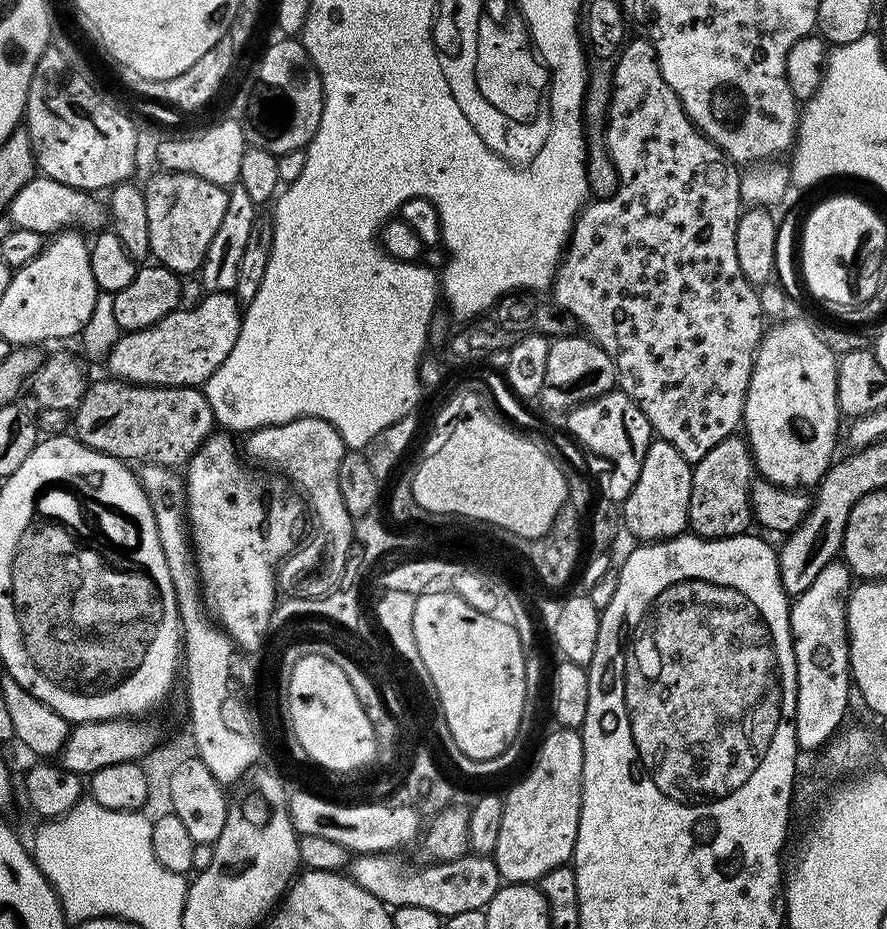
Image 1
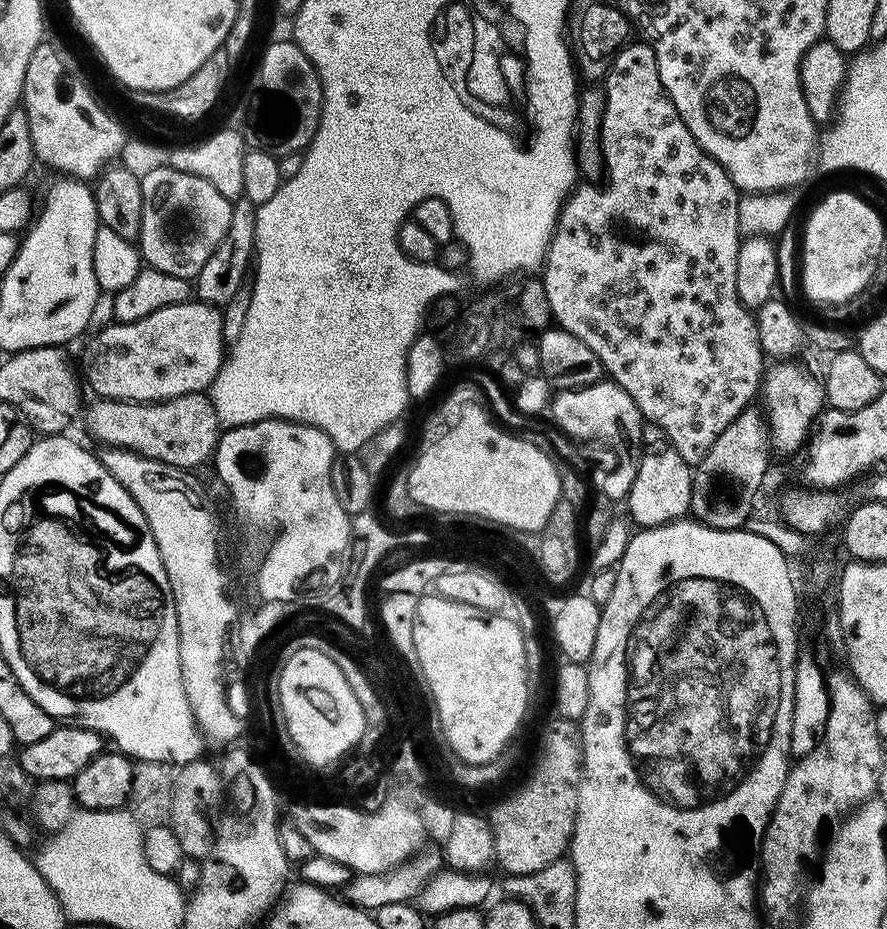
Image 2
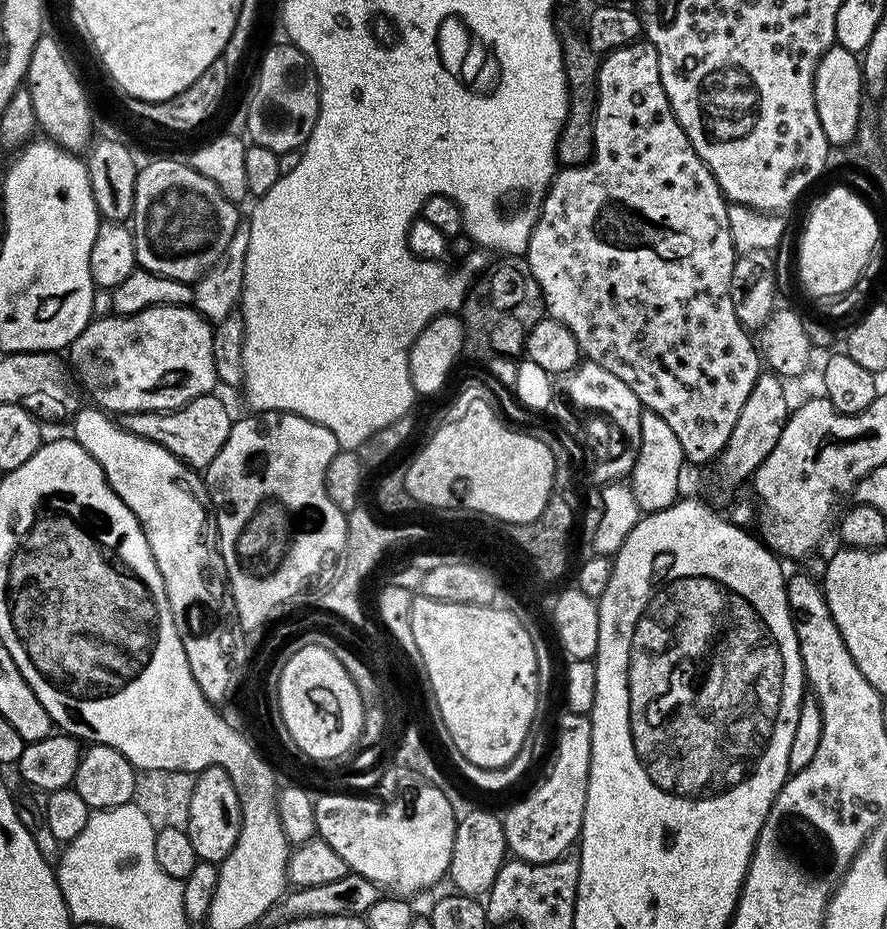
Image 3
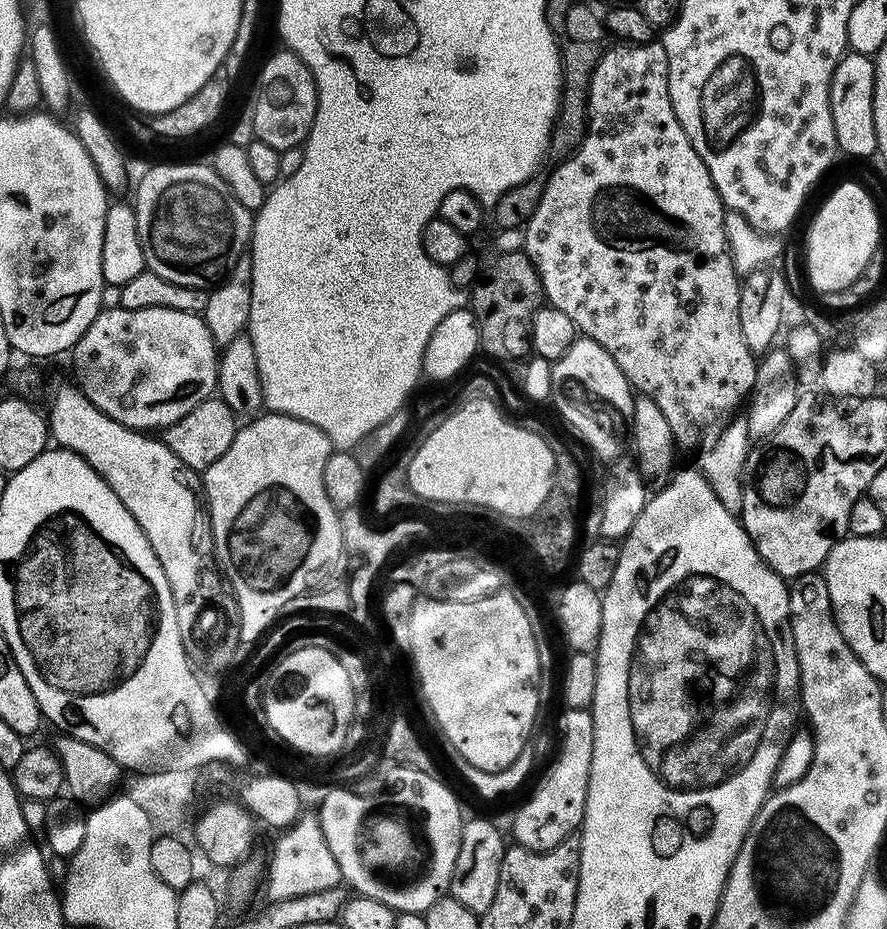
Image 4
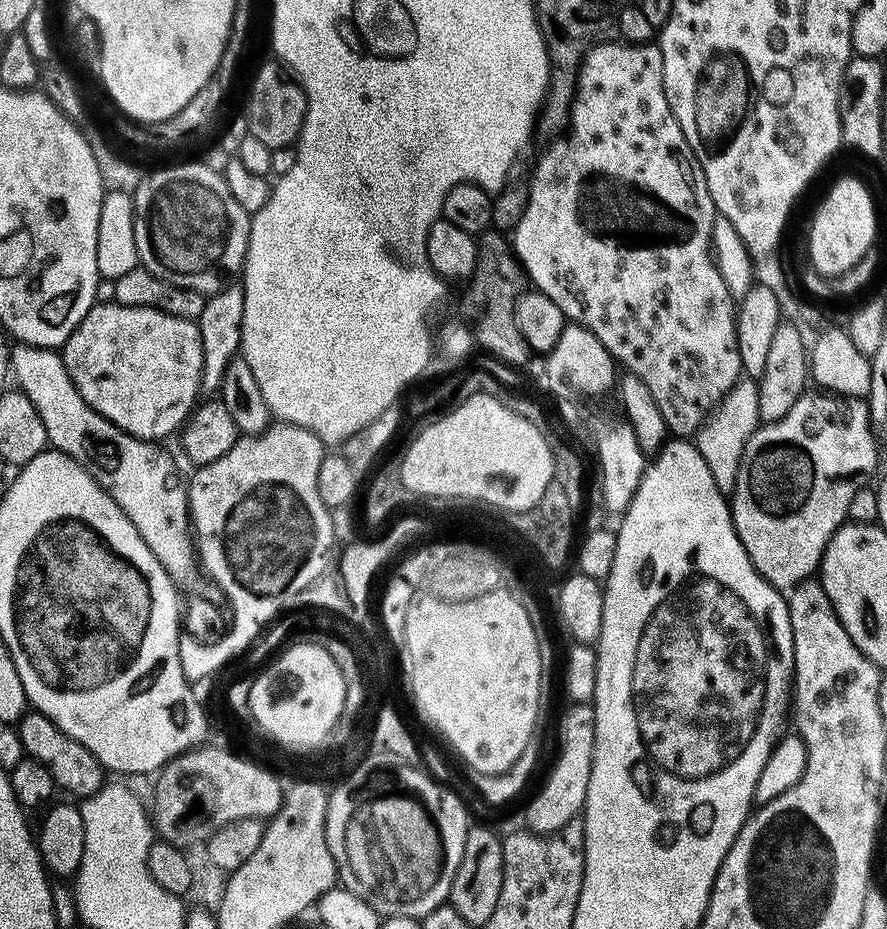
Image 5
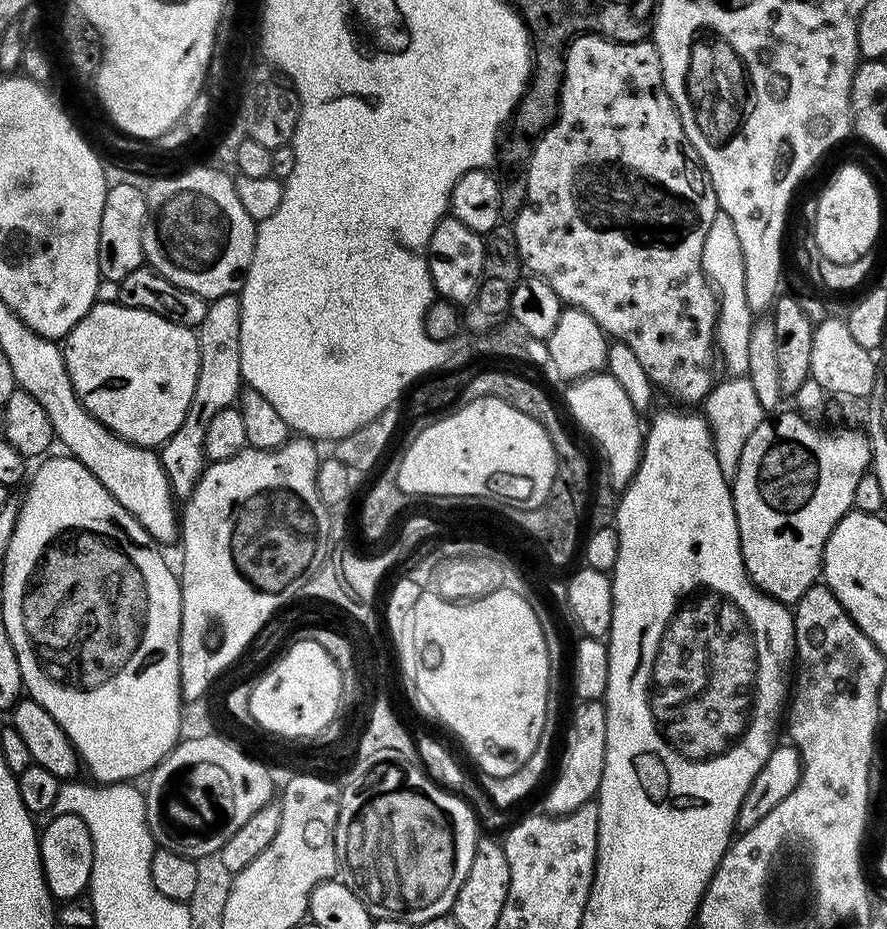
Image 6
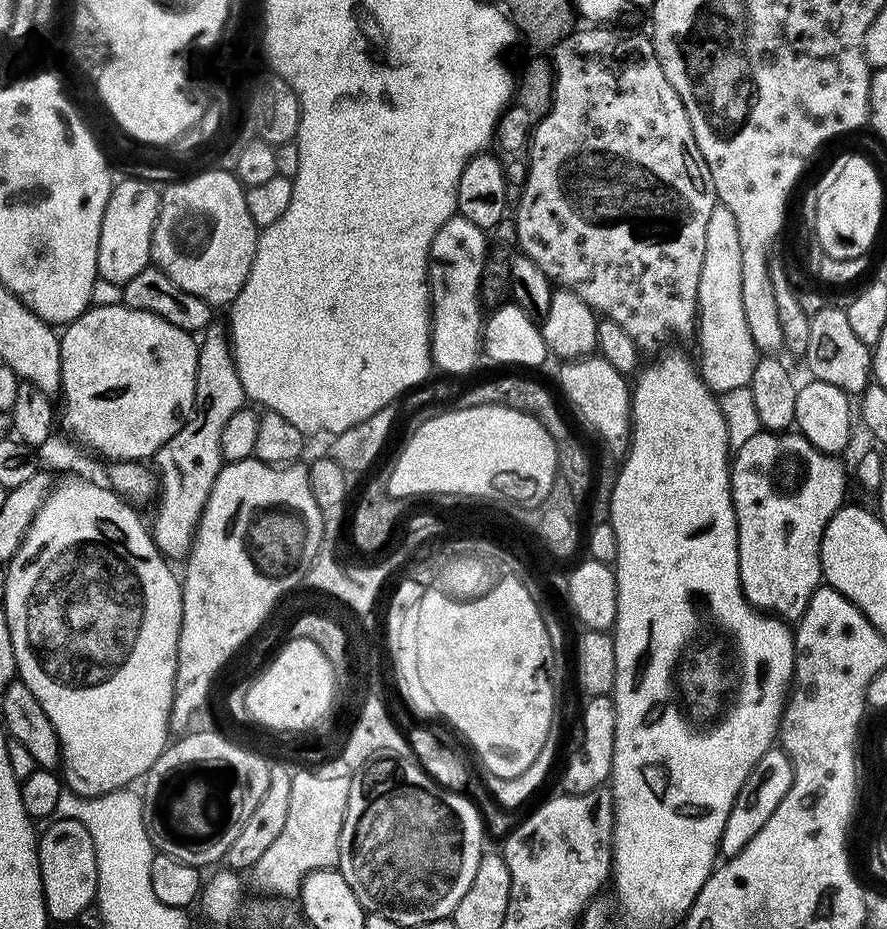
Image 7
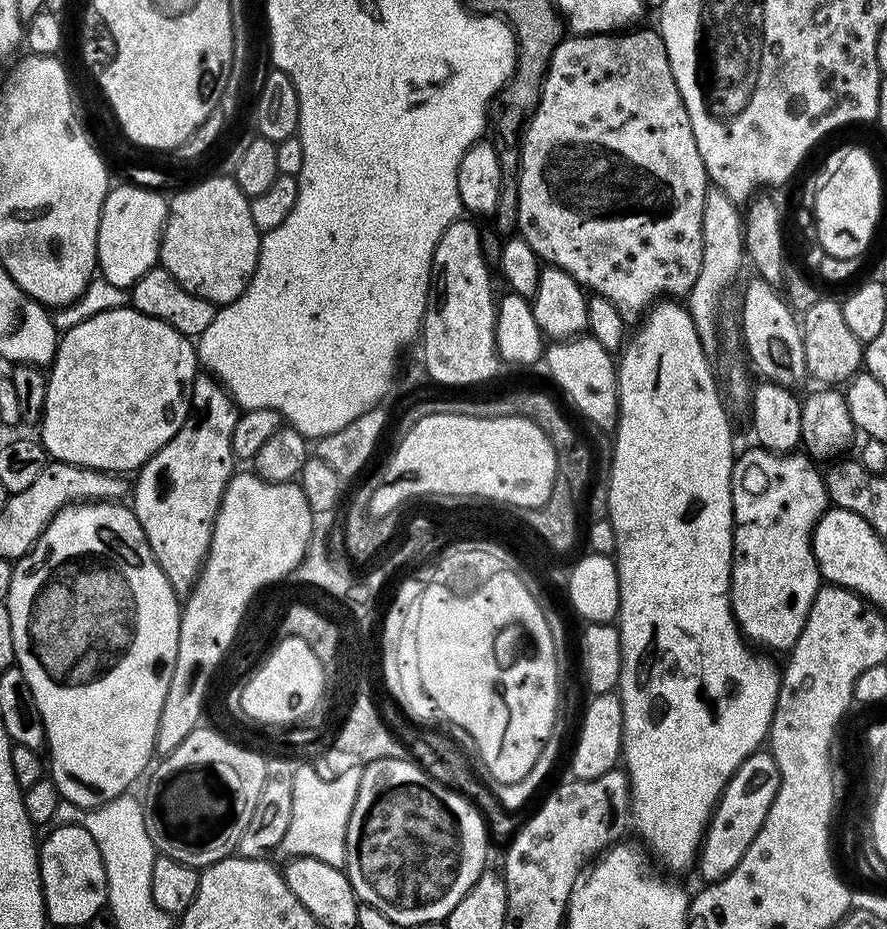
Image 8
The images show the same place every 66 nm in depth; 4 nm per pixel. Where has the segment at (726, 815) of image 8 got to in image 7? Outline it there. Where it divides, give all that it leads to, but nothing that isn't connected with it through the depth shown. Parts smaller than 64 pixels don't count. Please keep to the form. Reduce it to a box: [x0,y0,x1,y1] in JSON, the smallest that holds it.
[719,746,793,857]

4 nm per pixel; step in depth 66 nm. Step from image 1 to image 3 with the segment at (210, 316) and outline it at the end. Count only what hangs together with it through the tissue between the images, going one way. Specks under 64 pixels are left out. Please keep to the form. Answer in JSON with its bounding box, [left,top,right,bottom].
[70,307,217,414]

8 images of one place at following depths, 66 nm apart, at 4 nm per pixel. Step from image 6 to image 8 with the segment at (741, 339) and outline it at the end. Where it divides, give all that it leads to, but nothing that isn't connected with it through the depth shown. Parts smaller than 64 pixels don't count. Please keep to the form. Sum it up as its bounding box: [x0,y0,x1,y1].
[686,189,744,356]

